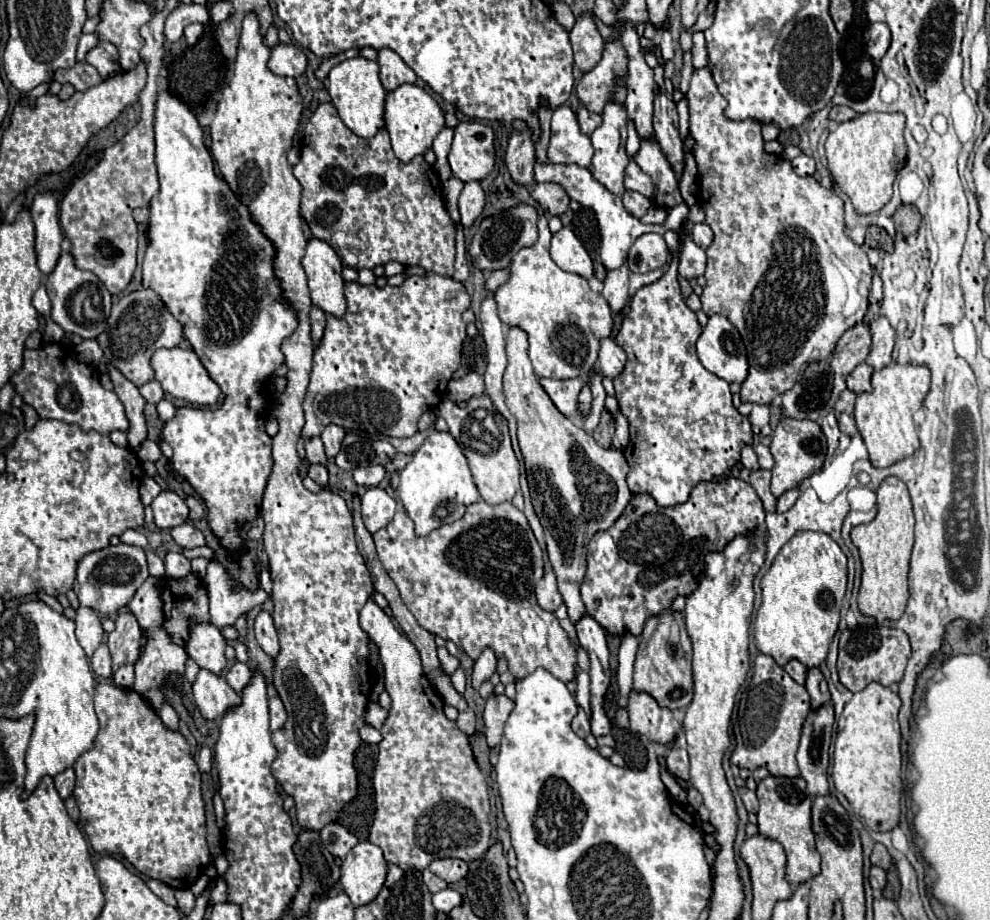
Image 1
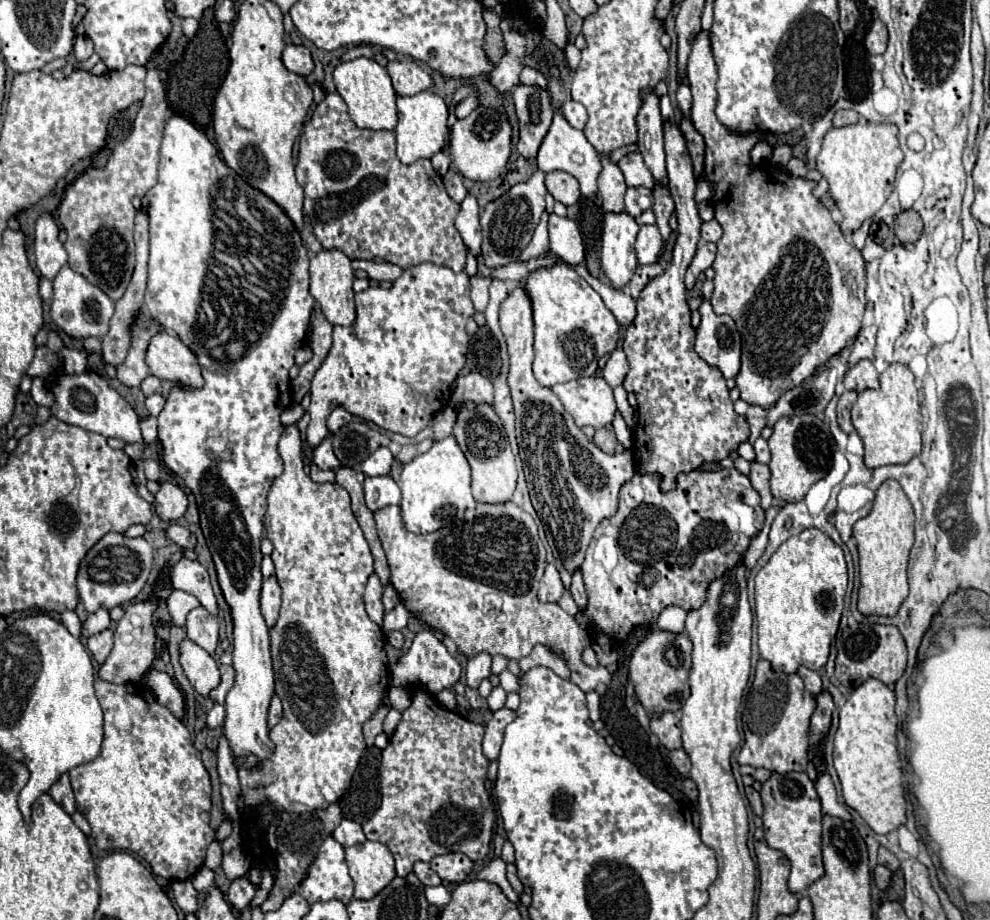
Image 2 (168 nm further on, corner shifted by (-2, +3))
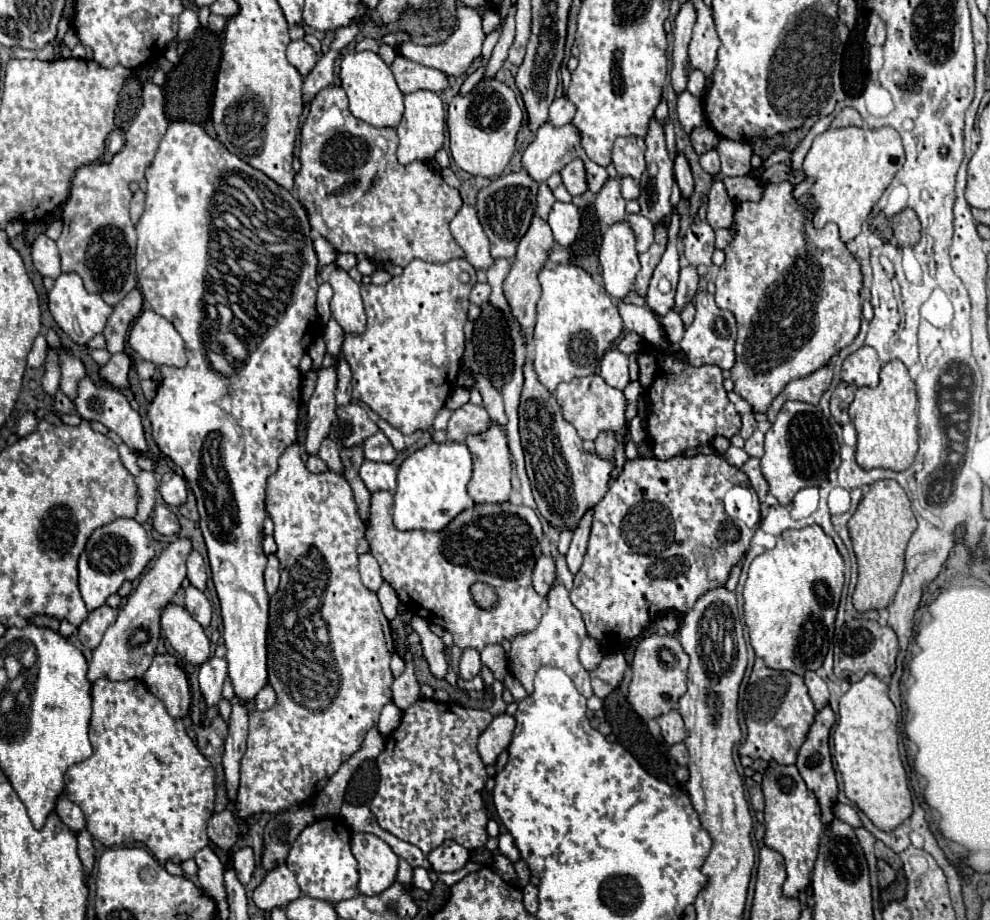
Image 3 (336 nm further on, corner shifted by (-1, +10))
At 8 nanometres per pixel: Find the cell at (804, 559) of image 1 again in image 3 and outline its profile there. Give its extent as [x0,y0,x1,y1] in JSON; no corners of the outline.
[742,525,844,675]

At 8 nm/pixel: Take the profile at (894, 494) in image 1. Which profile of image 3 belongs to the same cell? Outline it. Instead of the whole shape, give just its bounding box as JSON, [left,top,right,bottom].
[848,479,916,611]

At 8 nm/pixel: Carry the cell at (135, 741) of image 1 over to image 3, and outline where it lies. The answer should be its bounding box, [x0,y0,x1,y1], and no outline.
[64,679,216,863]

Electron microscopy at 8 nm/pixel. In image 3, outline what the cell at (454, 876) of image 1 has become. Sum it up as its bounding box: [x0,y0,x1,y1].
[428,841,470,873]

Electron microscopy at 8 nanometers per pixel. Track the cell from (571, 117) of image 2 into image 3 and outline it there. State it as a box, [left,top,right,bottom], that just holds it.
[548,97,576,127]

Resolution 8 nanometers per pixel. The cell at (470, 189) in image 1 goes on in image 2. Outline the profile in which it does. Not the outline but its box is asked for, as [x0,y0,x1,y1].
[455,194,481,256]

